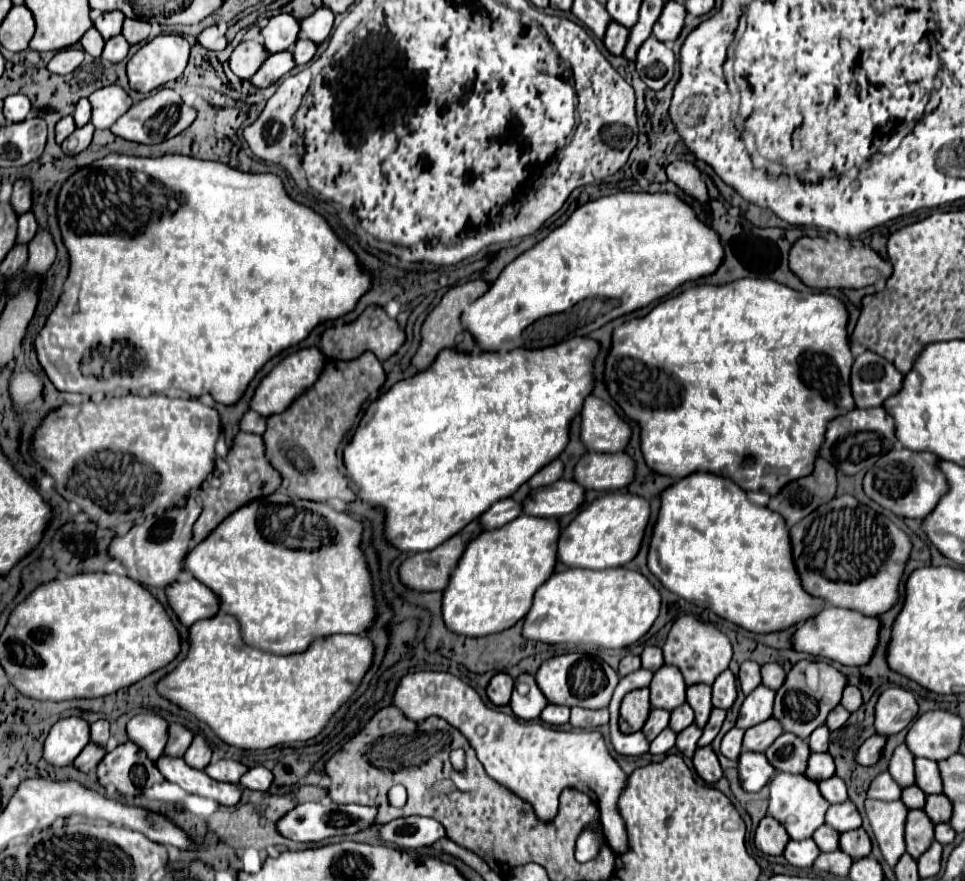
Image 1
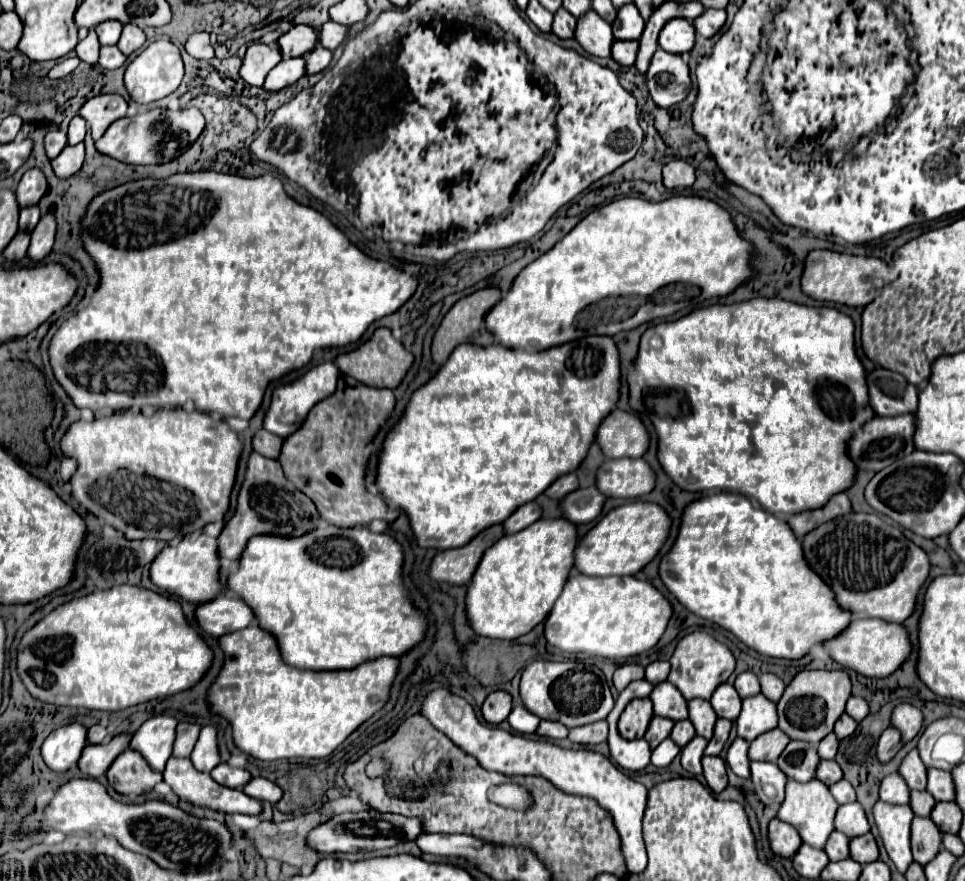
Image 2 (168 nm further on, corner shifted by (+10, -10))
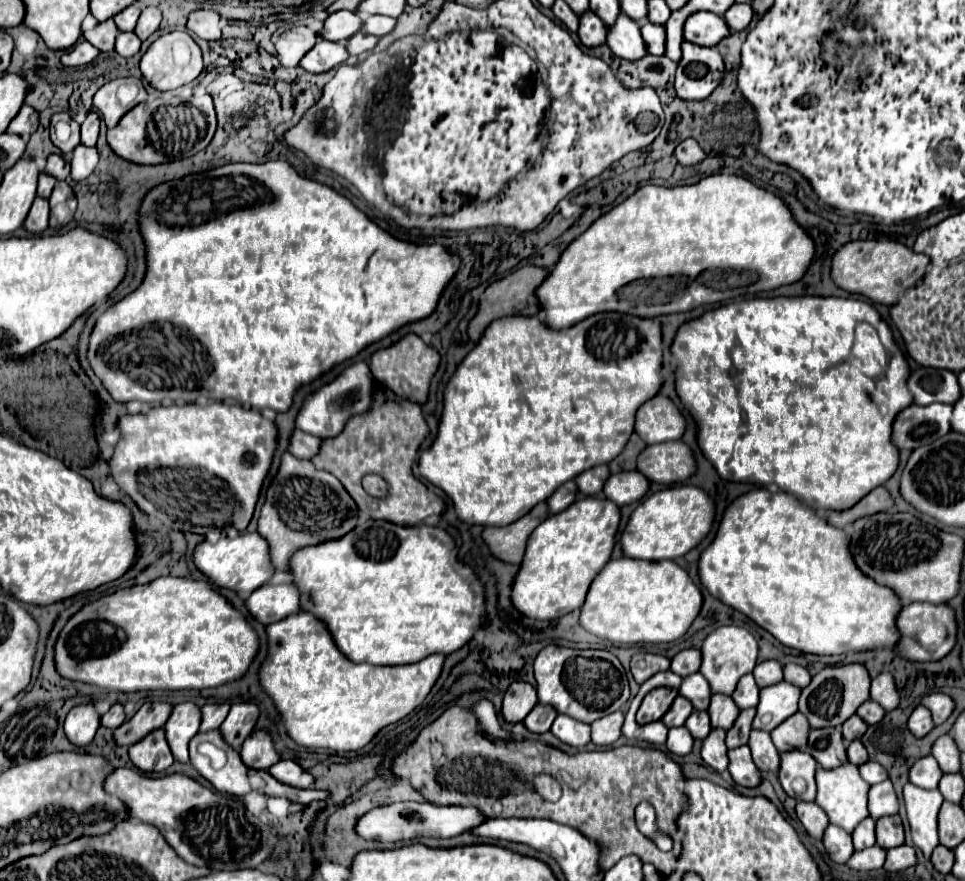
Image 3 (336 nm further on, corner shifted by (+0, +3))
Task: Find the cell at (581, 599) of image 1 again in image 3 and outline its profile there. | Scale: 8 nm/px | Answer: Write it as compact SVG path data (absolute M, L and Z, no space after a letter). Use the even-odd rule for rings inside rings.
M621 557L609 561L591 583L581 625L613 643L669 643L687 633L701 607L701 589L677 563Z

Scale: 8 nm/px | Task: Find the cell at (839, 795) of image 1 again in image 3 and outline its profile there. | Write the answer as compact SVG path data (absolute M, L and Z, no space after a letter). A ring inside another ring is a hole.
M867 761L867 763L863 763L861 767L861 775L863 775L863 779L869 783L869 785L875 785L875 783L881 783L881 781L885 781L889 775L887 775L887 771L885 771L885 767L881 767L879 763L873 763L873 761Z

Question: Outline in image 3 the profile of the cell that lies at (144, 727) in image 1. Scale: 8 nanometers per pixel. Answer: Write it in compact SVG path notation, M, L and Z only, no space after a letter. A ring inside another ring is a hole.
M184 702L173 707L173 713L163 727L167 743L177 761L181 763L189 761L189 741L193 739L193 735L199 733L199 725L201 725L201 711L195 703Z

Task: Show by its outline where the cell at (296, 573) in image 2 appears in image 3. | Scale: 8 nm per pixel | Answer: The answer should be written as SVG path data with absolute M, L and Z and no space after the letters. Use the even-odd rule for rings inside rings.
M369 521L349 535L297 551L291 573L301 589L301 605L327 623L337 647L355 663L409 665L433 653L451 655L467 645L475 629L489 625L485 583L459 561L455 539L439 527L401 527L389 521Z

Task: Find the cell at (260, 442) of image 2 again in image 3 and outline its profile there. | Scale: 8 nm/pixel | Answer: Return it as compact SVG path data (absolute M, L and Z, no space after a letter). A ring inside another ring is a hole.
M297 429L293 433L289 453L293 453L295 457L299 457L299 459L311 459L313 455L317 455L319 449L321 449L321 439L319 437L303 433L301 429Z

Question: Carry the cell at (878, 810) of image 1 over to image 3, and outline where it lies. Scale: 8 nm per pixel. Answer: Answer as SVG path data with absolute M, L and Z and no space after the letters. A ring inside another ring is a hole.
M907 783L903 789L903 799L907 805L907 817L911 825L911 837L917 849L923 851L925 857L931 857L937 843L937 815L941 803L945 801L941 791L921 789L913 783Z

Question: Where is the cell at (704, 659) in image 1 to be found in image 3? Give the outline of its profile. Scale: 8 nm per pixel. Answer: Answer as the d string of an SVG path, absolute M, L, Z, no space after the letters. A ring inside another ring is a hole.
M727 625L727 627L715 629L703 641L701 653L703 653L703 665L701 665L699 673L703 673L707 677L707 681L711 683L711 691L713 693L721 693L721 695L733 695L741 675L751 673L753 667L757 665L759 647L757 647L755 637L747 629L735 627L735 625Z

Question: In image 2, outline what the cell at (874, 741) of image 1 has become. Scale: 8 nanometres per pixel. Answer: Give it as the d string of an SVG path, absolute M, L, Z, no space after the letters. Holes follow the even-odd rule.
M887 728L879 740L877 740L877 750L875 750L875 756L879 762L887 762L895 756L895 752L901 748L901 738L899 738L899 732L895 728Z

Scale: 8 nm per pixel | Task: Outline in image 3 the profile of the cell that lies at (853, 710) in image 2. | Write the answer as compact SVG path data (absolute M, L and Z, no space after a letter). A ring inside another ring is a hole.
M881 673L871 683L871 699L877 701L885 711L893 711L899 705L899 689L891 673Z

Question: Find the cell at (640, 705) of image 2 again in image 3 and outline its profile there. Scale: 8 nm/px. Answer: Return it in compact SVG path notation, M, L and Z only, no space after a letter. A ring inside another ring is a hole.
M661 687L661 689L653 689L641 703L639 711L637 711L637 723L645 725L645 723L653 723L659 721L671 707L673 699L679 695L677 689L669 689L669 687Z

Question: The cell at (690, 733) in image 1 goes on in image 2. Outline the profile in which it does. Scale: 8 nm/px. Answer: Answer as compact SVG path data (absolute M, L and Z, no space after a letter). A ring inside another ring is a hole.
M695 736L689 744L683 746L681 750L681 766L691 772L693 776L695 774L701 774L701 756L703 756L703 750L707 746L707 740L701 738L701 736Z

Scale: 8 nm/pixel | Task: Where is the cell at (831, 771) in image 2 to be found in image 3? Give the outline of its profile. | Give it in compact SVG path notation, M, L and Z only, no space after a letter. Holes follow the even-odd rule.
M859 739L849 745L847 757L849 757L849 763L855 763L855 765L861 765L861 763L869 761L869 753L865 751L865 745Z

